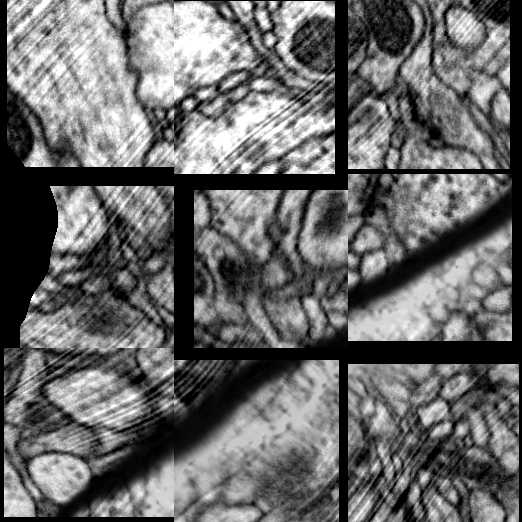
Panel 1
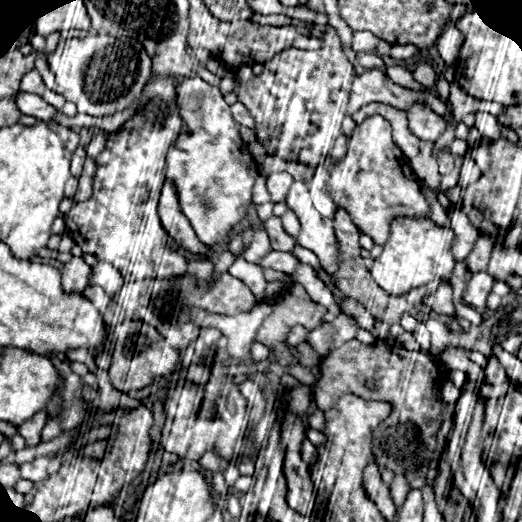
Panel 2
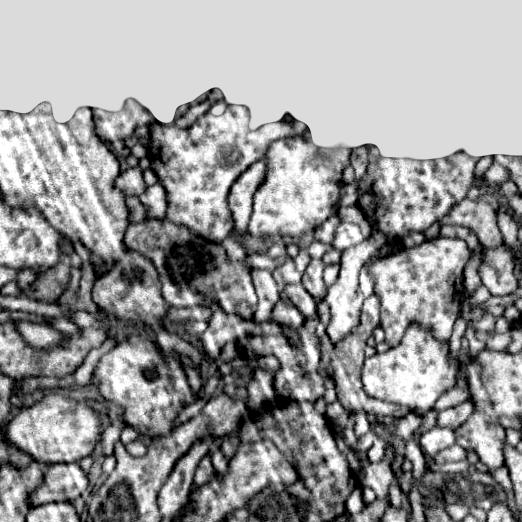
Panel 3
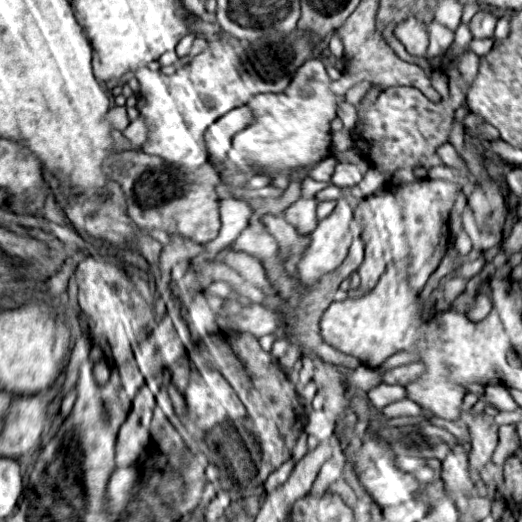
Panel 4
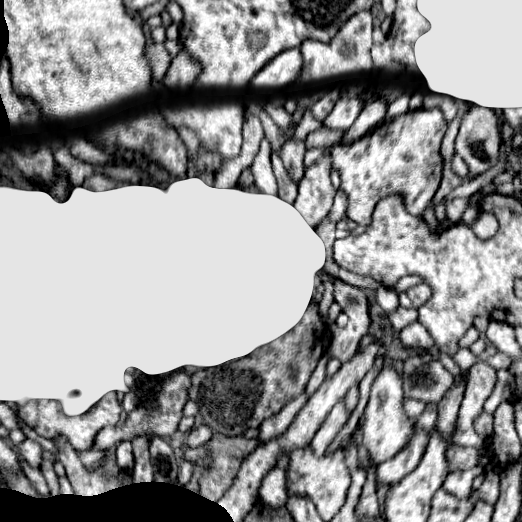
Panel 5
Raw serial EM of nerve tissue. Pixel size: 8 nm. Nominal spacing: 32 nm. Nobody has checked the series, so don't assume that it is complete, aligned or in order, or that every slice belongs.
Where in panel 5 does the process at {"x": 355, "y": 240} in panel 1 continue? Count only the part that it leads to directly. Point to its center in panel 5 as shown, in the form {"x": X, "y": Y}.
{"x": 345, "y": 114}

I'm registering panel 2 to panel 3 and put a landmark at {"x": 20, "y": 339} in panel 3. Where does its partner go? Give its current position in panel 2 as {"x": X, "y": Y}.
{"x": 86, "y": 465}

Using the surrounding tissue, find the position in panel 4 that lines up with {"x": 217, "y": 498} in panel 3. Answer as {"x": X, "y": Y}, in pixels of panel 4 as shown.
{"x": 180, "y": 432}

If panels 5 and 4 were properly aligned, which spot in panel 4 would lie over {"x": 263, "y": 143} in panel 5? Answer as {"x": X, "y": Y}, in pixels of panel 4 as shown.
{"x": 252, "y": 217}

